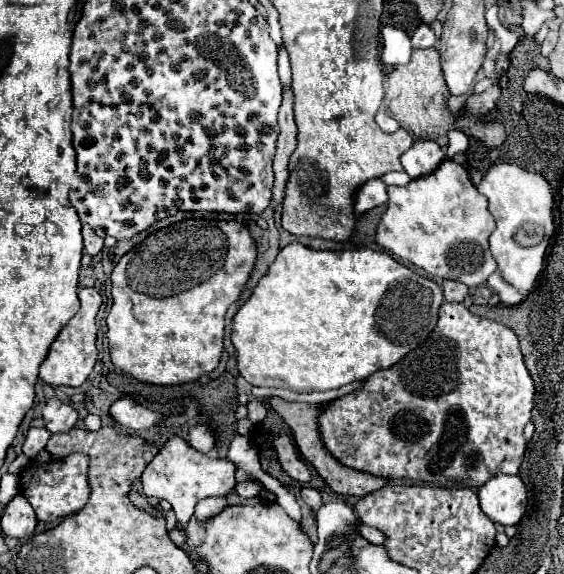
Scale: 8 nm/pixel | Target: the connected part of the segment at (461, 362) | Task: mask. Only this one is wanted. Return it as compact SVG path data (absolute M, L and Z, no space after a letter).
M445 301L439 307L439 321L437 321L435 329L431 331L431 335L427 337L427 341L423 345L419 345L417 349L413 349L411 353L407 353L393 367L373 373L359 391L353 391L349 395L343 395L343 397L327 403L319 415L319 431L321 431L321 439L323 439L325 447L331 451L331 455L337 457L343 465L353 467L357 471L367 471L371 475L381 475L381 477L389 477L389 479L425 481L429 485L445 485L447 481L459 481L467 487L479 487L499 473L517 475L519 465L525 455L525 449L527 449L527 441L523 439L523 429L531 419L533 395L535 395L533 379L523 363L517 335L509 327L505 327L497 321L489 321L489 319L469 313L469 309L463 303L447 303Z

